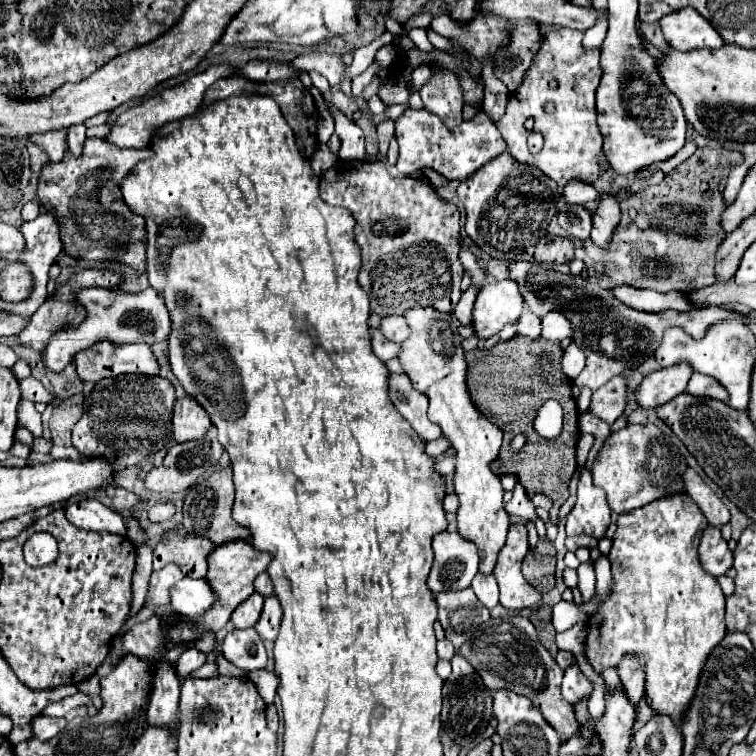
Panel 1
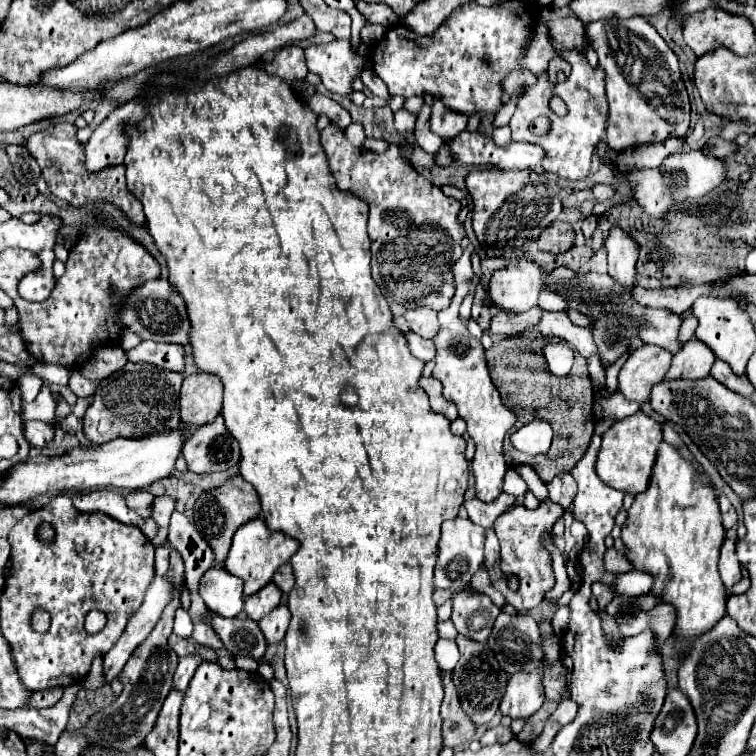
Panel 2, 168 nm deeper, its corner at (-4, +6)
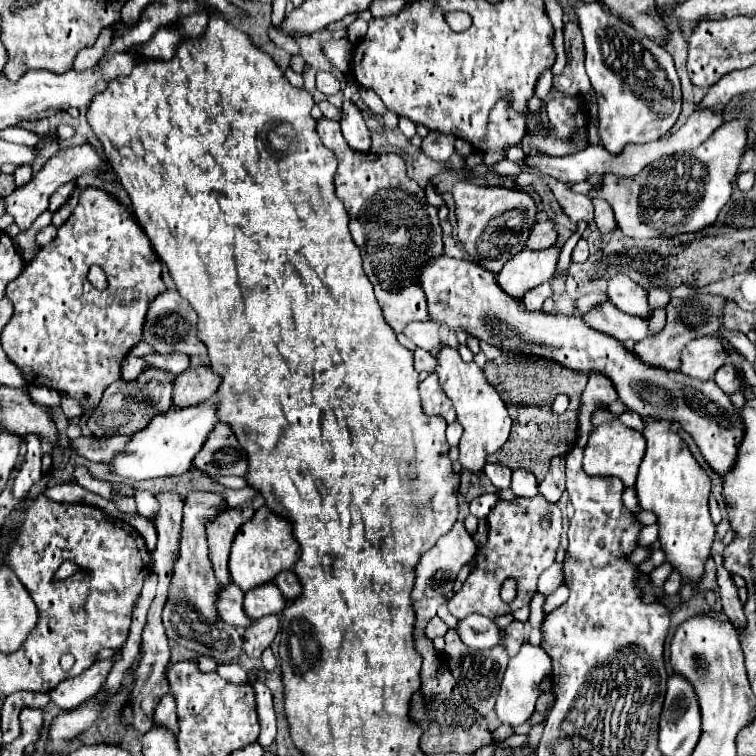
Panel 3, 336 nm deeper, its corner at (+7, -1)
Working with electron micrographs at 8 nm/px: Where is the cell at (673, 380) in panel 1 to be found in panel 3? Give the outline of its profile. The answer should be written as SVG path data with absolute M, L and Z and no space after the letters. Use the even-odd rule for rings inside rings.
M717 336L695 338L681 352L679 372L697 380L709 380L725 360L727 354Z

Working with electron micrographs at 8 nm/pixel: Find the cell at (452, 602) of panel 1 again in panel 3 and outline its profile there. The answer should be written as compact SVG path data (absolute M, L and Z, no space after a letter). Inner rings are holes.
M471 614L459 620L455 632L461 638L461 642L471 648L493 648L499 644L497 624L481 614Z

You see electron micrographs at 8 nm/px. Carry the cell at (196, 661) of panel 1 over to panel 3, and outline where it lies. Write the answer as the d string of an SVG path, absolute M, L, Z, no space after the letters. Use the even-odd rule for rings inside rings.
M167 692L155 710L155 724L163 724L171 728L173 734L177 734L177 714L175 714L175 696L173 692Z

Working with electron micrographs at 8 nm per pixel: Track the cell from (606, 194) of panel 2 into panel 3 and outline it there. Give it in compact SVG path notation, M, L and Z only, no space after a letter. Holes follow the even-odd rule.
M593 200L593 206L595 206L595 222L601 230L601 234L605 232L611 232L617 224L615 224L615 218L613 218L613 210L609 208L609 204L605 200Z

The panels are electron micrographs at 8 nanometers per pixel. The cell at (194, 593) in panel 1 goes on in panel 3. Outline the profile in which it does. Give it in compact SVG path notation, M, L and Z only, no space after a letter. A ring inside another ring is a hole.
M229 582L225 586L219 586L217 592L217 614L223 622L231 624L231 626L243 626L247 628L251 624L251 620L245 616L243 608L243 592L237 584Z

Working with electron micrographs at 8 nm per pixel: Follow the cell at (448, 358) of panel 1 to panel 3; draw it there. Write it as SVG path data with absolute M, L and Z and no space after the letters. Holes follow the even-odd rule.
M447 344L441 346L437 354L437 368L435 374L439 376L439 384L447 398L453 402L457 410L457 422L463 426L463 436L459 442L459 462L465 470L471 470L473 474L481 476L483 468L487 464L487 456L497 452L509 436L511 430L511 418L509 412L499 398L497 390L485 380L483 370L475 362L463 362L459 352Z

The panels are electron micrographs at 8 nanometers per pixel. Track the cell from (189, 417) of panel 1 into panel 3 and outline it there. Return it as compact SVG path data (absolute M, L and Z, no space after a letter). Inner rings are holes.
M207 366L187 368L183 374L175 378L173 384L173 406L175 408L189 408L209 400L213 392L217 392L221 378L211 372Z

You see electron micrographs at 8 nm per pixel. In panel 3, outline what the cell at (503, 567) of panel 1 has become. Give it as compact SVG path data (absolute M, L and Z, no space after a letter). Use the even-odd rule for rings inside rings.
M543 496L535 498L517 498L517 502L497 502L497 506L487 516L489 538L487 546L477 552L477 564L465 580L463 588L449 600L449 612L455 618L465 618L473 612L487 618L497 618L501 614L511 614L517 608L529 604L531 596L537 590L537 580L545 568L555 562L555 550L561 536L561 510L555 504L549 504ZM543 520L549 520L549 526L543 526ZM505 578L515 578L517 596L511 604L505 604L499 598L501 582Z

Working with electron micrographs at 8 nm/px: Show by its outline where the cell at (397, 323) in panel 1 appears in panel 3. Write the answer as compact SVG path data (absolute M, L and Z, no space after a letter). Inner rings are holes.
M413 320L405 326L403 334L413 342L417 344L419 348L423 350L437 350L441 340L439 340L439 322L437 320L427 320L427 322L421 322L421 320Z

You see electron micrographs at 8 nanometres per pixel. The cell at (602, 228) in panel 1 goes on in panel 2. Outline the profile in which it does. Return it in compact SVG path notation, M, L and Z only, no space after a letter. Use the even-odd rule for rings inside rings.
M614 227L606 239L608 275L624 289L632 289L636 285L636 247L636 241L632 241L632 237L620 227Z

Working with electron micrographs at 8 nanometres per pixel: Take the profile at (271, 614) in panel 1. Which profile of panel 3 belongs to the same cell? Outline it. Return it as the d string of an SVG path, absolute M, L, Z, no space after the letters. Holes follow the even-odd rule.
M265 616L265 618L253 622L243 634L243 640L245 640L243 652L249 658L261 658L263 650L267 650L269 644L273 642L273 638L277 636L277 630L279 630L277 616Z

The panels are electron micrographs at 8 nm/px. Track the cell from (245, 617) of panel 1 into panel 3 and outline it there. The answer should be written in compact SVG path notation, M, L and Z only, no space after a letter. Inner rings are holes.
M273 582L261 584L261 588L253 588L245 592L243 610L251 620L259 620L269 614L279 614L285 608L285 598L281 592L277 592L277 586Z

